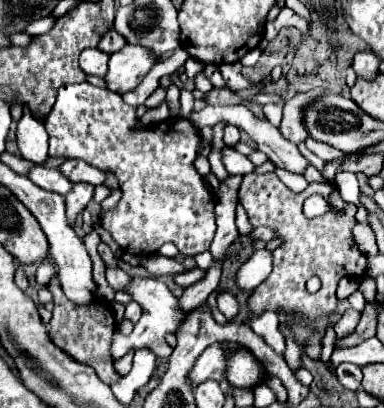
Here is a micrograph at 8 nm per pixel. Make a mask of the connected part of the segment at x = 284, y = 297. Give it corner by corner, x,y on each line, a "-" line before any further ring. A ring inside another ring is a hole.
274,172
268,174
246,174
242,178
240,190
238,190
240,202
248,214
248,220
254,228
266,226
274,230
274,236
280,238
284,244
278,246
272,252
274,270
272,274
252,292
248,298
248,310
250,316
246,324
262,316
264,312
284,312
294,316
304,316
308,322
314,322
318,318
328,318
336,310
336,286
342,280
342,276
350,276
354,280
366,278
366,254
360,252
352,228
356,224
356,204
348,204
342,200
338,188
334,182
312,182
308,188
300,194
286,188
-
322,194
328,204
334,210
340,210
342,214
326,214
314,220
308,220
302,212
302,204
308,196
-
310,276
318,276
322,280
322,288
316,294
306,292
306,280

